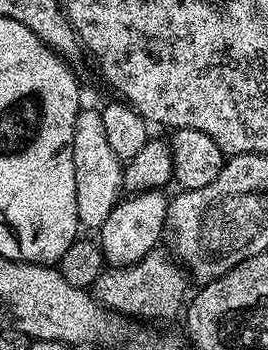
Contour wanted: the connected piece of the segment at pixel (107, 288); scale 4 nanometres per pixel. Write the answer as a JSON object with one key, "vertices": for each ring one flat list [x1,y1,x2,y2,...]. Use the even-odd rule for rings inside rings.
{"vertices":[[158,248,151,250,148,256,131,266,103,269,92,287,94,297,107,310,113,310,115,314,130,320,141,320,146,324,158,324,161,318,174,318,177,314,179,317,188,298,188,275,169,253,161,254,160,251]]}

